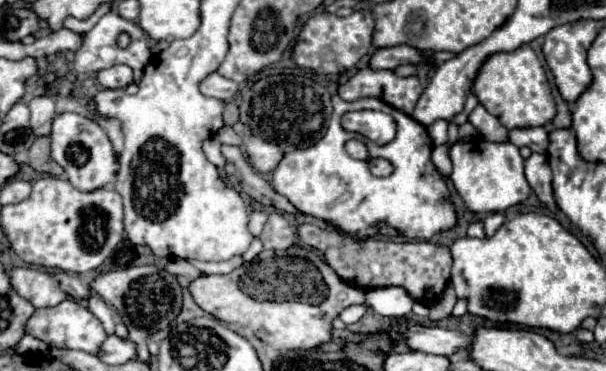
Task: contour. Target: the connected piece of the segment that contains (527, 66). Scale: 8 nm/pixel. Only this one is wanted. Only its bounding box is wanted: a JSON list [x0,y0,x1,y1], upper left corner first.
[472,46,556,130]

